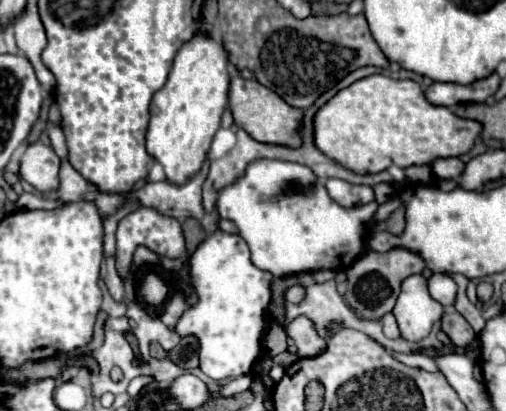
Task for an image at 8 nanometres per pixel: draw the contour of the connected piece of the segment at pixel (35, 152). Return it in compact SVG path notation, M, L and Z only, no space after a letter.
M36 141L24 149L20 159L20 177L34 185L40 193L54 191L58 187L58 169L60 159L50 145Z

